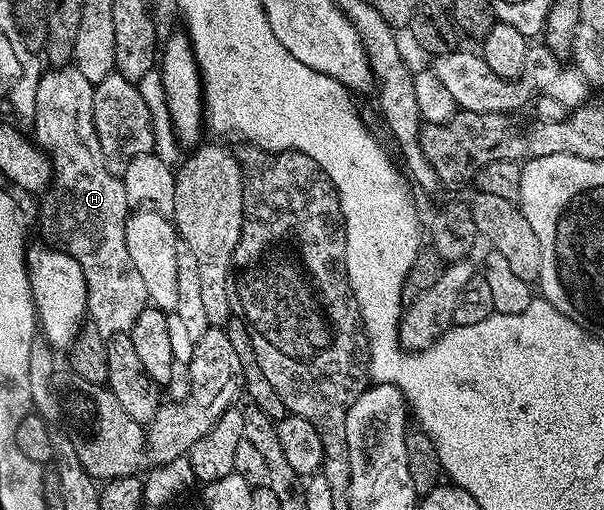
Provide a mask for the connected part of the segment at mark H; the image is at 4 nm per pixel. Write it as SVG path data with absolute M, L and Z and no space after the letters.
M70 64L63 67L51 68L43 72L40 76L40 83L37 86L36 112L33 119L35 125L34 141L42 148L48 158L51 160L51 185L47 187L42 195L43 203L39 206L39 230L43 233L42 241L46 245L65 252L77 260L77 264L81 264L81 272L85 272L85 284L87 285L87 312L89 315L90 325L95 326L105 336L113 334L126 334L133 328L133 324L137 320L137 316L141 316L141 312L149 304L147 297L147 289L145 288L145 280L141 280L141 275L137 273L137 267L133 264L133 259L129 256L129 248L125 245L125 228L127 227L127 215L129 213L129 203L127 201L127 193L125 192L125 184L122 177L110 174L105 164L105 156L101 152L101 140L97 140L97 128L93 124L93 96L95 88L92 82L85 80L85 76L81 76L81 72L77 72L75 65Z

